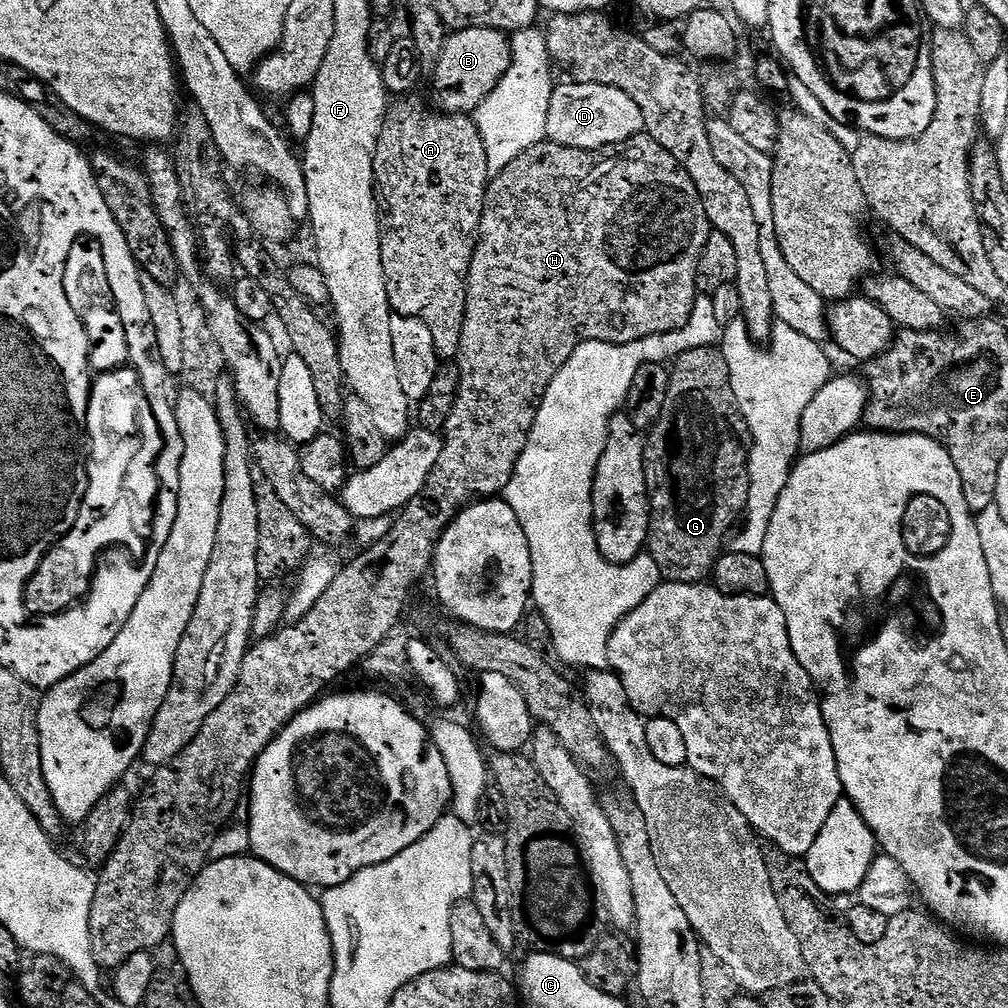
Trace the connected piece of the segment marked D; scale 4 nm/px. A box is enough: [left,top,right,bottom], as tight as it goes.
[546,83,644,150]

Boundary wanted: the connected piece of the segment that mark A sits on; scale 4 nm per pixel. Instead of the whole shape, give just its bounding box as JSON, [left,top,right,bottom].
[374,98,490,358]

